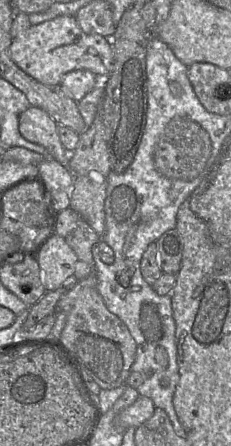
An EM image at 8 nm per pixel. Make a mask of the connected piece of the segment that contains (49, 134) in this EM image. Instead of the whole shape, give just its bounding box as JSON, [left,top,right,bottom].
[19,106,70,166]

